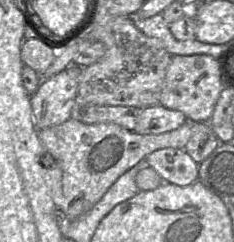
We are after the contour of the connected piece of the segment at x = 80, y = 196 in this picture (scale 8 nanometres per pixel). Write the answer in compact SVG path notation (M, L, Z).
M73 118L60 125L38 129L44 149L52 155L62 171L59 186L53 187L57 209L69 220L87 213L121 175L149 154L164 148L184 149L193 135L195 123L187 118L179 128L154 135L136 134L114 123L85 124Z

